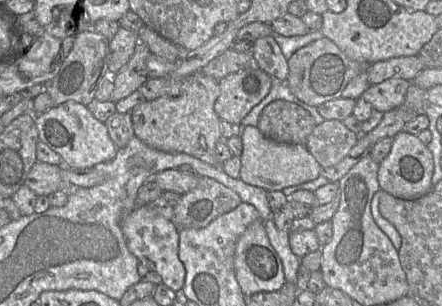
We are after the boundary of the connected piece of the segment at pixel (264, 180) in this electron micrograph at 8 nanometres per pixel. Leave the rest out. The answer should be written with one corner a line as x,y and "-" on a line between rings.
241,124
239,136
243,143
239,177
247,184
267,191
282,191
285,187
315,180
323,170
305,145
278,143
266,137
257,126
251,125

